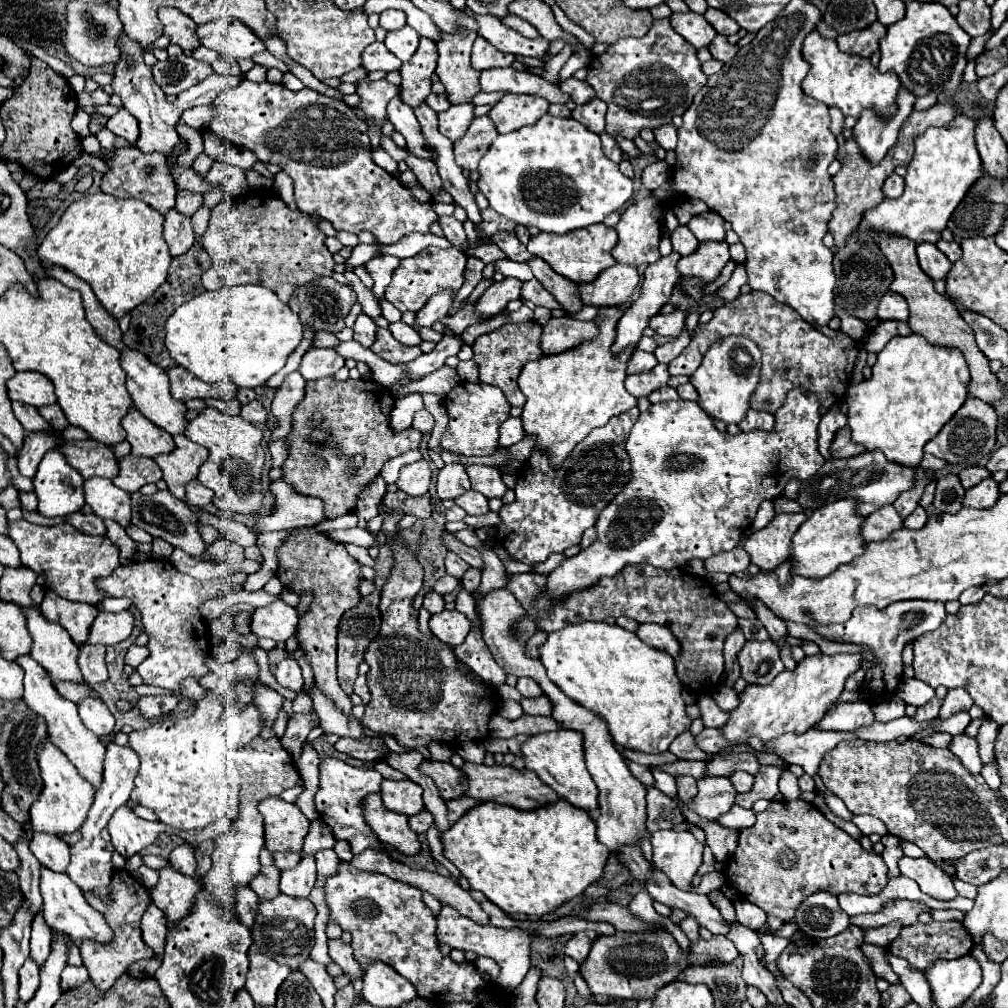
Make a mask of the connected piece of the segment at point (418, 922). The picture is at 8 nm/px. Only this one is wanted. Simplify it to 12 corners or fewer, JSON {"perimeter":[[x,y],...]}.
{"perimeter":[[341,860],[329,920],[433,1004],[487,986],[435,942],[419,888]]}

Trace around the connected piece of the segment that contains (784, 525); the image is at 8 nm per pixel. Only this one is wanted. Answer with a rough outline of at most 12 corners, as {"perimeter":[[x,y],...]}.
{"perimeter":[[805,512],[777,514],[745,542],[751,562],[773,570],[787,560]]}

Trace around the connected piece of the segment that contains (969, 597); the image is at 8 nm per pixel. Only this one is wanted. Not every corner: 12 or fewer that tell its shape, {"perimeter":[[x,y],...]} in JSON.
{"perimeter":[[982,587],[965,590],[961,605],[976,604],[985,596]]}

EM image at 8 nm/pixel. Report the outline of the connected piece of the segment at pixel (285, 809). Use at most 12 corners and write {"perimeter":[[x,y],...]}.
{"perimeter":[[259,802],[269,852],[301,852],[309,820],[295,804]]}

